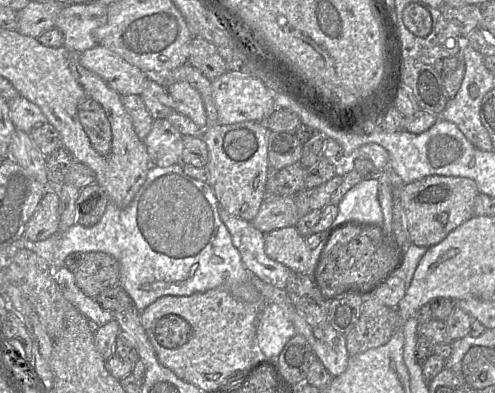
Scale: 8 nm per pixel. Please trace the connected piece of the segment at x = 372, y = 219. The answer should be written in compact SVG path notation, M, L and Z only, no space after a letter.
M363 179L338 203L339 213L332 225L344 223L380 228L383 212L378 200L378 179Z

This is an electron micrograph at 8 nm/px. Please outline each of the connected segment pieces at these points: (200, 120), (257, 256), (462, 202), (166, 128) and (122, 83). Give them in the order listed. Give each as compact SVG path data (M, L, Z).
M175 82L168 86L167 90L176 112L190 118L200 128L206 128L209 125L202 97L188 82Z
M221 207L219 214L231 234L232 243L238 249L246 269L254 277L279 289L285 289L293 271L266 254L265 233L258 230L251 222L232 216Z
M431 175L403 186L401 201L411 243L427 248L440 243L451 231L474 216L473 205L478 194L475 181L466 177Z
M155 119L151 131L143 140L151 166L169 167L181 163L182 138L167 119Z
M100 45L80 53L79 62L121 96L140 95L150 77L118 54Z

